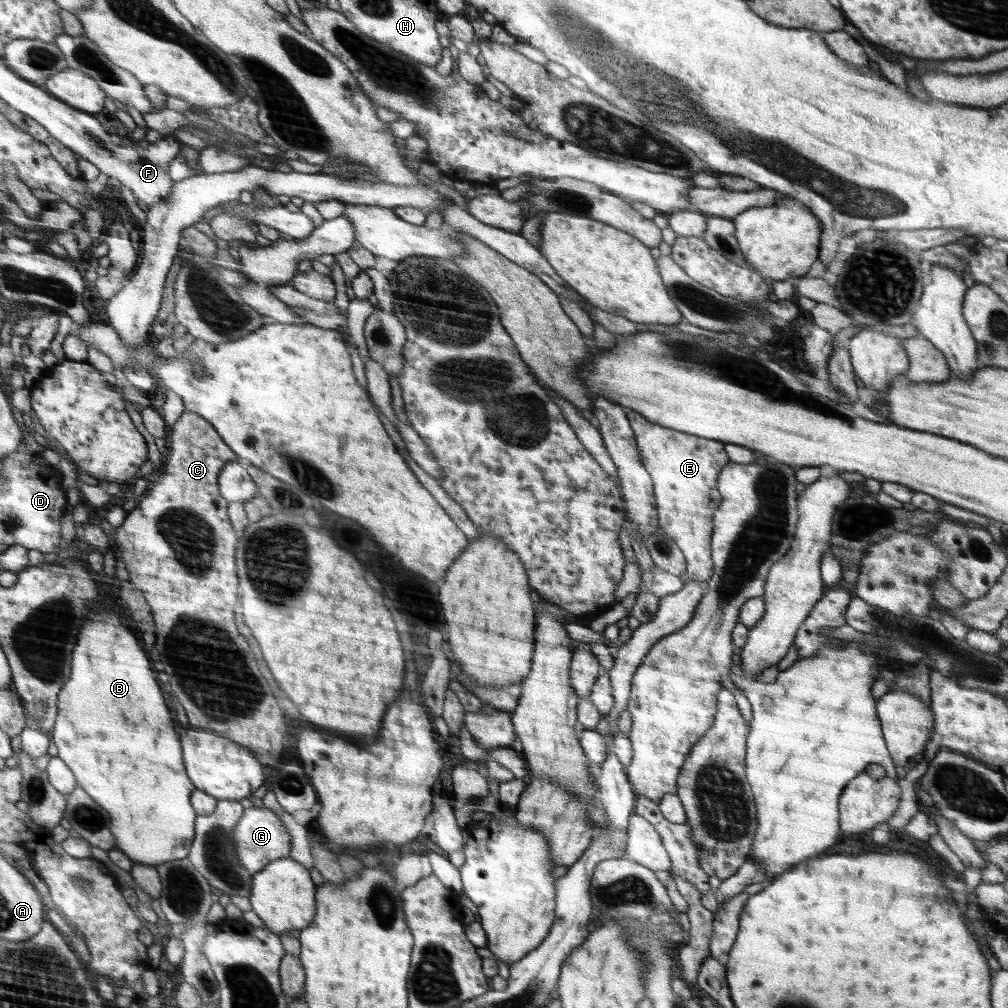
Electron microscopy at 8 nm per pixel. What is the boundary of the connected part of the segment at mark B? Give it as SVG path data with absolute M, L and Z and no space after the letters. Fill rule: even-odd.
M101 603L94 608L94 613L90 613L87 621L82 627L79 643L74 654L73 675L69 683L62 689L59 699L60 715L57 718L57 724L51 735L53 741L59 749L59 757L63 758L69 767L76 774L79 785L90 792L98 803L108 812L114 820L114 836L118 838L118 851L123 851L134 864L149 864L150 866L158 866L160 864L169 863L171 860L182 860L189 858L193 850L194 842L197 840L197 821L199 818L197 809L193 806L193 796L197 791L197 784L190 778L189 771L185 763L185 748L180 742L180 734L176 730L174 724L174 716L170 706L166 704L166 696L164 690L158 682L158 678L154 678L154 670L152 670L152 660L148 658L140 638L134 634L134 630L130 630L130 626L126 626L120 616L114 614L114 608L106 608L100 610Z

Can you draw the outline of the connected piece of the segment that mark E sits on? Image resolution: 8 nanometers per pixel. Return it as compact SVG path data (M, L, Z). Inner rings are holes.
M628 410L627 417L635 434L642 465L653 482L660 536L676 543L688 561L684 574L680 576L681 581L684 584L695 580L706 586L713 576L714 567L713 516L722 502L717 480L730 462L725 443L663 427L632 410Z

